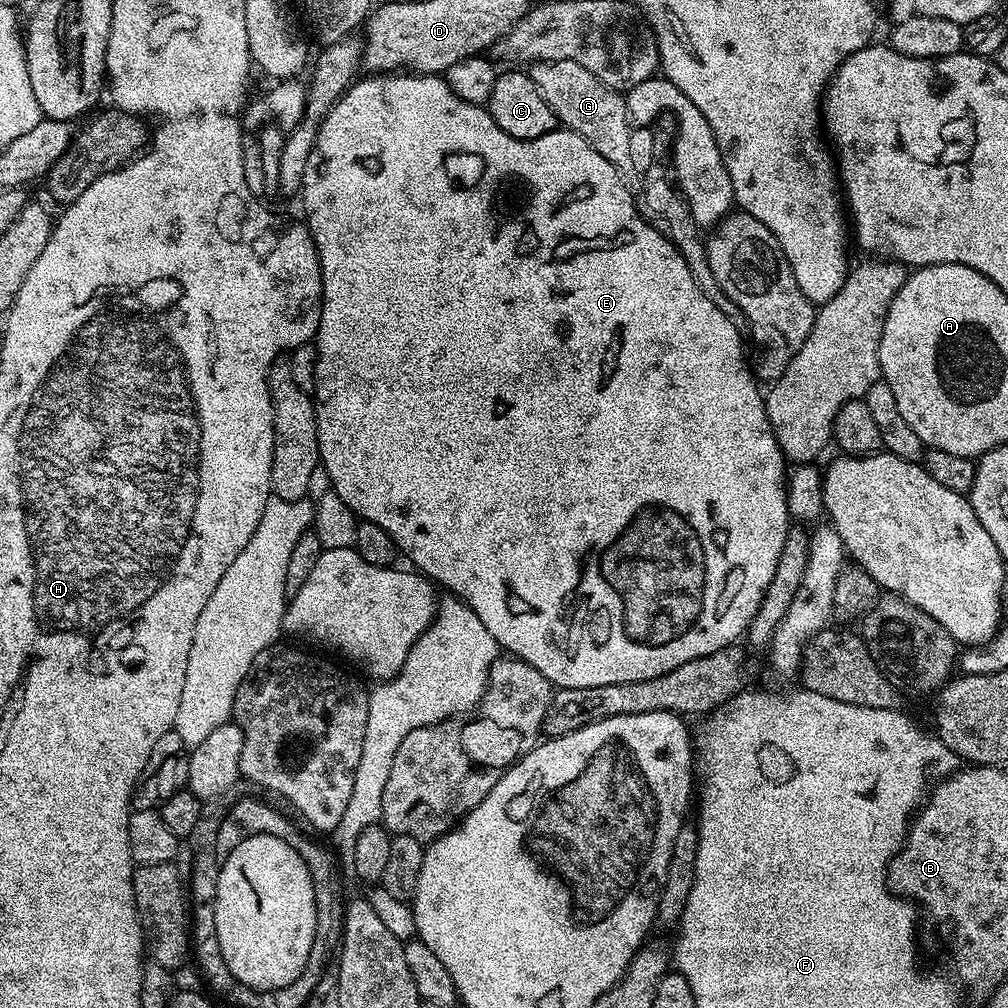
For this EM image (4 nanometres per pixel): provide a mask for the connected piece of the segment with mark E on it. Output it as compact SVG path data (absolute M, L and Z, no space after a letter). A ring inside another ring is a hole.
M368 74L368 75L365 75L365 77L366 77L366 78L365 78L365 80L361 80L361 78L360 78L360 79L357 79L357 80L356 80L356 81L355 81L355 83L353 83L353 84L352 84L352 85L351 85L351 87L350 87L350 88L348 88L348 90L347 90L347 91L346 91L346 92L345 92L345 93L344 93L344 95L343 95L343 96L341 96L341 97L340 97L340 99L339 99L339 100L338 100L338 101L336 101L336 104L335 104L335 105L333 105L333 106L332 106L332 108L331 108L331 109L330 109L330 110L329 110L329 112L328 112L328 116L327 116L327 117L326 117L326 118L325 118L325 120L324 120L324 121L323 121L323 122L322 122L322 124L321 124L321 128L320 128L320 129L319 129L319 130L318 130L318 134L317 134L317 140L316 140L316 141L315 141L315 142L314 142L314 146L313 146L313 150L312 150L312 153L311 153L311 154L310 154L310 156L309 156L309 160L308 160L308 161L307 161L307 162L306 162L306 168L305 168L305 176L304 176L304 184L303 184L303 189L302 189L302 197L303 197L303 196L304 196L304 216L305 216L305 218L306 218L306 219L308 219L308 221L306 221L306 227L307 227L307 230L308 230L308 232L309 232L309 233L310 233L310 235L311 235L311 236L312 236L312 241L313 241L313 242L314 242L314 246L315 246L315 247L316 247L316 253L317 253L317 254L318 254L318 258L319 258L319 259L320 259L320 273L321 273L321 274L322 274L322 286L323 286L323 287L324 287L324 301L322 301L322 303L321 303L321 304L320 304L320 325L319 325L319 326L318 326L318 330L317 330L317 331L316 331L316 335L315 335L315 337L314 337L314 343L315 343L315 346L316 346L316 387L315 387L315 389L314 389L314 403L315 403L315 405L316 405L316 433L317 433L317 434L318 434L318 450L319 450L319 451L320 451L320 462L321 462L321 465L322 465L322 472L323 472L323 475L324 475L324 472L325 472L325 474L326 474L326 475L328 475L328 480L329 480L329 482L330 482L330 483L332 483L332 484L329 484L329 485L330 485L330 488L331 488L331 491L333 491L333 492L336 492L336 494L337 494L337 496L338 496L338 498L342 498L342 500L343 500L343 501L344 501L344 502L346 502L346 506L348 506L348 507L349 507L349 508L350 508L350 510L352 510L352 511L353 511L353 513L354 513L354 514L355 514L355 515L356 515L356 517L357 517L357 518L359 518L359 519L360 519L360 520L369 520L369 521L370 521L370 522L374 522L374 523L375 523L375 524L377 524L377 525L378 525L378 526L382 526L382 530L386 530L386 534L390 534L390 538L391 538L391 539L392 539L392 540L393 540L393 541L394 541L394 543L395 543L395 544L396 544L396 547L397 547L397 549L399 549L399 551L400 551L400 552L401 552L401 553L403 553L403 555L404 555L404 552L405 552L405 554L406 554L406 555L408 555L408 560L409 560L409 562L410 562L410 563L412 563L412 564L409 564L409 565L411 565L411 567L412 567L412 568L413 568L413 569L415 569L415 571L417 571L417 572L419 572L419 573L421 573L421 574L423 574L423 575L425 575L425 576L427 576L427 577L428 577L428 579L429 579L429 580L431 580L431 581L433 581L433 582L435 582L435 583L436 583L436 584L437 584L437 585L439 585L439 587L440 587L440 588L441 588L441 589L443 589L443 588L442 588L442 587L444 587L444 588L448 588L448 589L444 589L444 590L447 590L447 591L448 591L448 592L449 592L449 593L451 593L451 595L453 595L453 596L455 596L455 597L456 597L456 599L457 599L457 600L461 600L461 602L462 602L462 603L463 603L463 604L465 604L465 605L466 605L466 606L470 606L470 610L474 610L474 614L478 614L478 622L482 622L482 626L486 626L486 630L490 630L490 634L491 634L491 635L492 635L492 639L493 639L493 640L495 640L495 641L496 641L496 643L497 643L497 645L499 645L499 647L500 647L500 648L501 648L501 649L503 649L503 651L504 651L504 652L505 652L505 653L508 653L508 654L511 654L511 655L512 655L512 656L513 656L513 657L515 657L515 659L517 659L517 660L524 660L524 661L526 661L526 663L527 663L527 664L529 664L529 665L530 665L530 666L534 666L534 670L538 670L538 674L542 674L542 675L543 675L543 676L544 676L544 677L545 677L545 678L547 678L547 679L548 679L548 681L549 681L549 682L550 682L550 683L552 683L552 685L554 685L554 686L555 686L555 687L556 687L556 688L557 688L557 689L561 689L561 688L581 688L581 687L582 687L582 686L610 686L610 682L646 682L646 678L658 678L658 674L666 674L666 673L667 673L667 672L669 672L669 671L670 671L670 670L674 670L674 666L682 666L682 662L691 662L691 660L693 660L693 659L694 659L694 658L702 658L702 657L703 657L703 656L705 656L705 655L706 655L706 654L714 654L714 650L722 650L722 649L723 649L723 648L724 648L724 647L726 647L726 645L728 645L728 644L734 644L734 643L737 643L737 641L739 641L739 640L740 640L740 639L741 639L741 637L743 637L743 636L744 636L744 635L745 635L745 633L747 633L747 631L748 631L748 627L749 627L749 626L750 626L750 622L751 622L751 621L752 621L752 619L753 619L753 618L754 618L754 614L758 614L758 606L759 606L759 605L760 605L760 603L761 603L761 602L762 602L762 594L766 594L766 586L770 586L770 578L774 578L774 570L775 570L775 568L776 568L776 567L777 567L777 566L778 566L778 554L782 554L782 542L786 542L786 534L787 534L787 533L788 533L788 530L789 530L789 527L790 527L790 515L789 515L789 513L788 513L788 508L787 508L787 487L786 487L786 469L785 469L785 470L784 470L784 467L786 467L786 461L785 461L785 459L784 459L784 455L783 455L783 454L782 454L782 450L781 450L781 449L780 449L780 447L779 447L779 446L778 446L778 442L777 442L777 441L776 441L776 439L775 439L775 438L774 438L774 434L773 434L773 433L772 433L772 427L771 427L771 426L770 426L770 422L769 422L769 421L768 421L768 415L767 415L767 414L766 414L766 410L765 410L765 409L764 409L764 398L765 398L765 393L764 393L764 392L763 392L763 391L762 391L762 388L761 388L761 392L760 392L760 388L759 388L759 386L760 386L760 387L761 387L761 385L760 385L760 384L759 384L759 383L758 383L758 380L757 380L757 377L756 377L756 376L755 376L755 375L754 375L754 372L753 372L753 369L752 369L752 368L751 368L751 367L749 367L749 365L748 365L748 368L747 368L747 366L746 366L746 365L744 365L744 344L743 344L743 342L742 342L742 341L740 341L740 332L741 332L741 329L740 329L740 328L739 328L739 327L738 327L738 325L736 325L736 323L735 323L735 322L733 322L733 320L731 320L731 319L730 319L730 318L729 318L729 316L727 316L727 314L725 314L725 313L724 313L724 312L723 312L723 311L722 311L722 310L718 310L718 306L714 306L714 302L713 302L713 301L712 301L712 299L711 299L711 298L709 298L709 296L707 296L707 295L706 295L706 293L704 293L704 291L702 291L702 289L700 289L700 287L699 287L699 286L698 286L698 282L694 282L694 274L690 274L690 266L686 266L686 258L682 258L682 254L681 254L681 253L680 253L680 252L679 252L679 251L678 251L678 250L677 250L677 249L676 249L676 247L674 247L674 245L672 245L672 243L670 243L670 242L669 242L669 241L668 241L668 240L667 240L667 238L665 238L665 236L664 236L664 235L662 235L662 234L661 234L661 233L660 233L660 231L658 231L658 229L656 229L656 228L655 228L655 227L654 227L654 226L650 226L650 225L649 225L649 224L647 224L647 223L646 223L646 222L645 222L645 220L644 220L644 219L642 219L642 217L641 217L641 216L640 216L640 215L639 215L639 214L638 214L638 210L637 210L637 209L636 209L636 204L635 204L635 202L634 202L634 201L633 201L633 200L632 200L632 195L631 195L631 194L630 194L630 190L626 190L626 186L625 186L625 185L624 185L624 183L623 183L623 182L622 182L622 178L621 178L621 177L620 177L620 175L619 175L619 174L618 174L618 170L614 170L614 166L610 166L610 162L606 162L606 158L602 158L602 154L598 154L598 150L594 150L594 146L590 146L590 142L586 142L586 138L582 138L582 137L581 137L581 136L579 136L579 134L578 134L578 133L577 133L577 132L572 132L572 131L570 131L570 129L568 129L568 128L566 128L566 127L563 127L563 126L557 126L557 127L556 127L556 128L555 128L555 129L554 129L554 130L553 130L553 132L551 132L551 133L550 133L550 134L542 134L542 138L534 138L534 139L533 139L533 140L519 140L519 139L518 139L518 138L514 138L514 137L513 137L513 136L511 136L511 135L510 135L510 134L506 134L506 130L502 130L502 126L498 126L498 122L494 122L494 118L493 118L493 117L492 117L492 116L491 116L491 114L489 114L489 112L488 112L488 109L487 109L487 107L484 107L484 106L481 106L481 105L479 105L479 104L471 104L471 103L470 103L470 102L466 102L466 101L465 101L465 100L463 100L463 99L462 99L462 98L458 98L458 94L454 94L454 90L450 90L450 86L449 86L449 85L448 85L448 82L447 82L447 79L445 79L445 77L444 77L444 76L443 76L443 75L440 75L440 74Z

